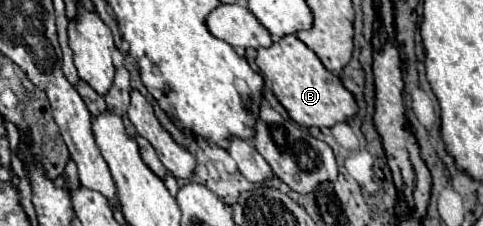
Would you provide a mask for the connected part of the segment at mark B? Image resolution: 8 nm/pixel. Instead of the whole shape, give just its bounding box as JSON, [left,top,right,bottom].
[255,36,359,128]

